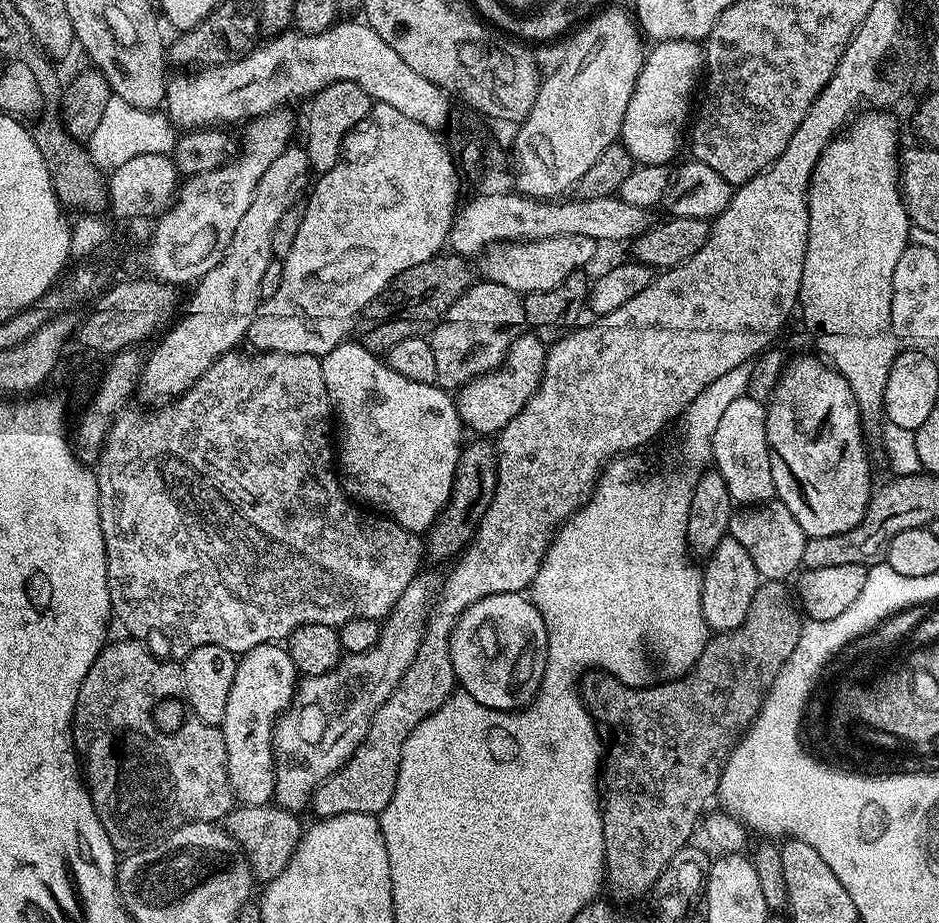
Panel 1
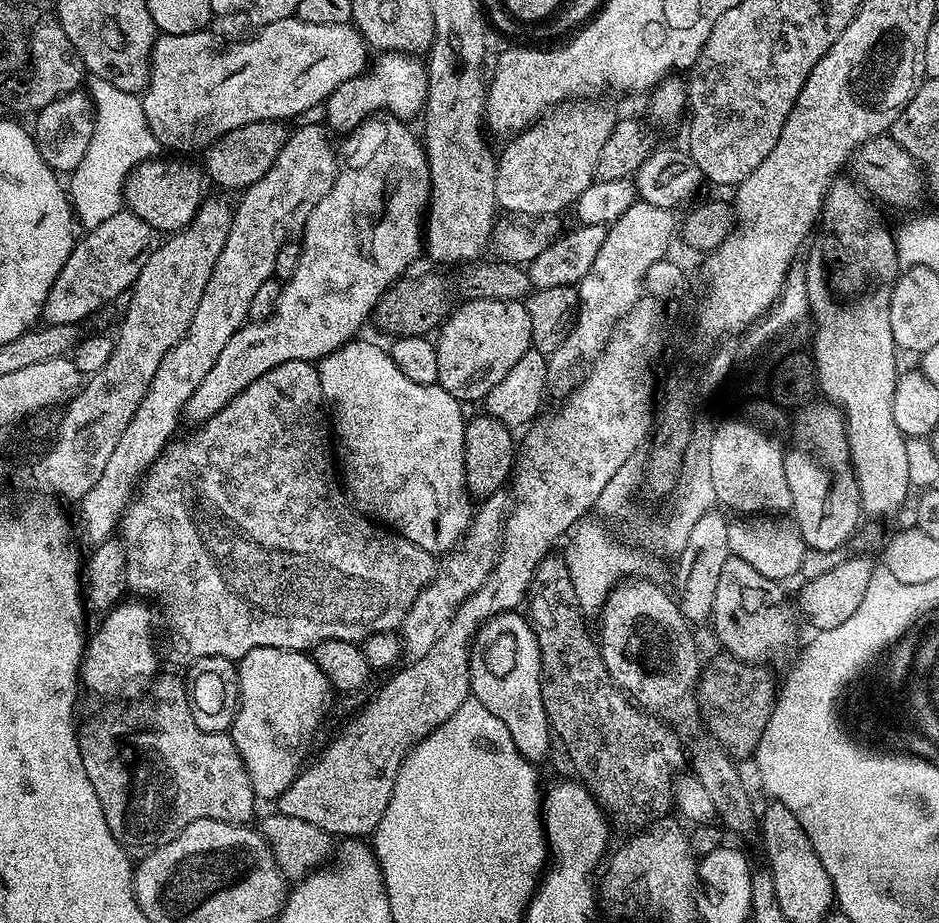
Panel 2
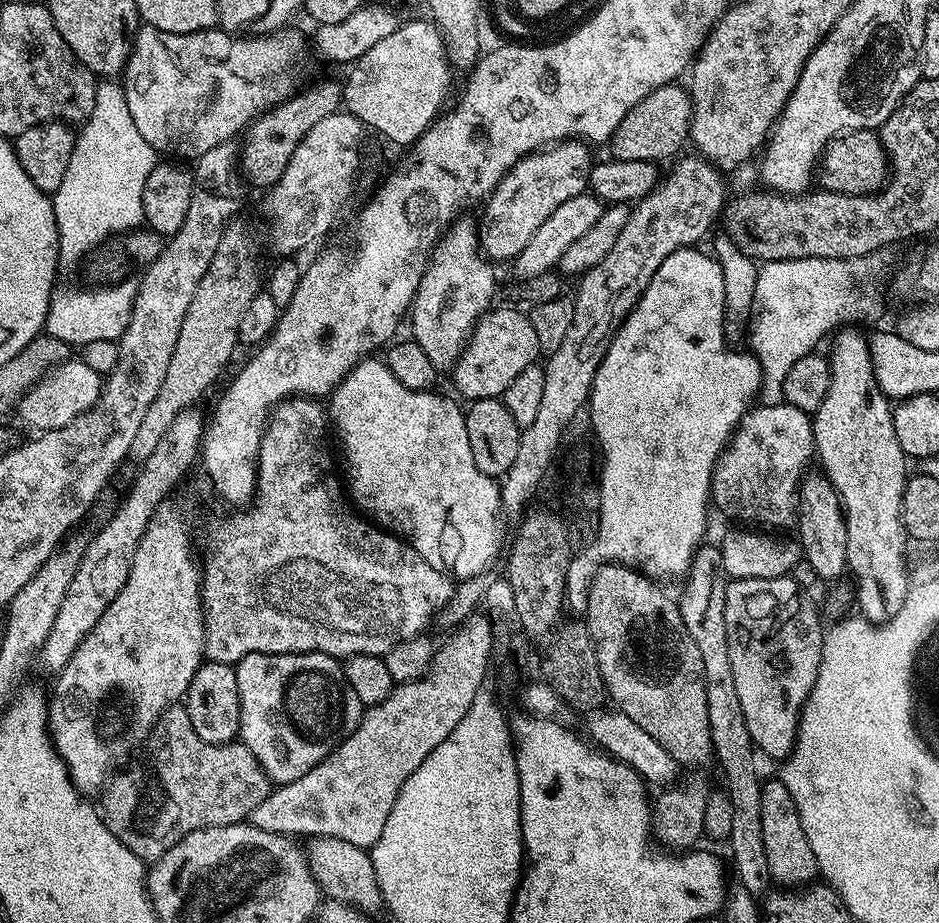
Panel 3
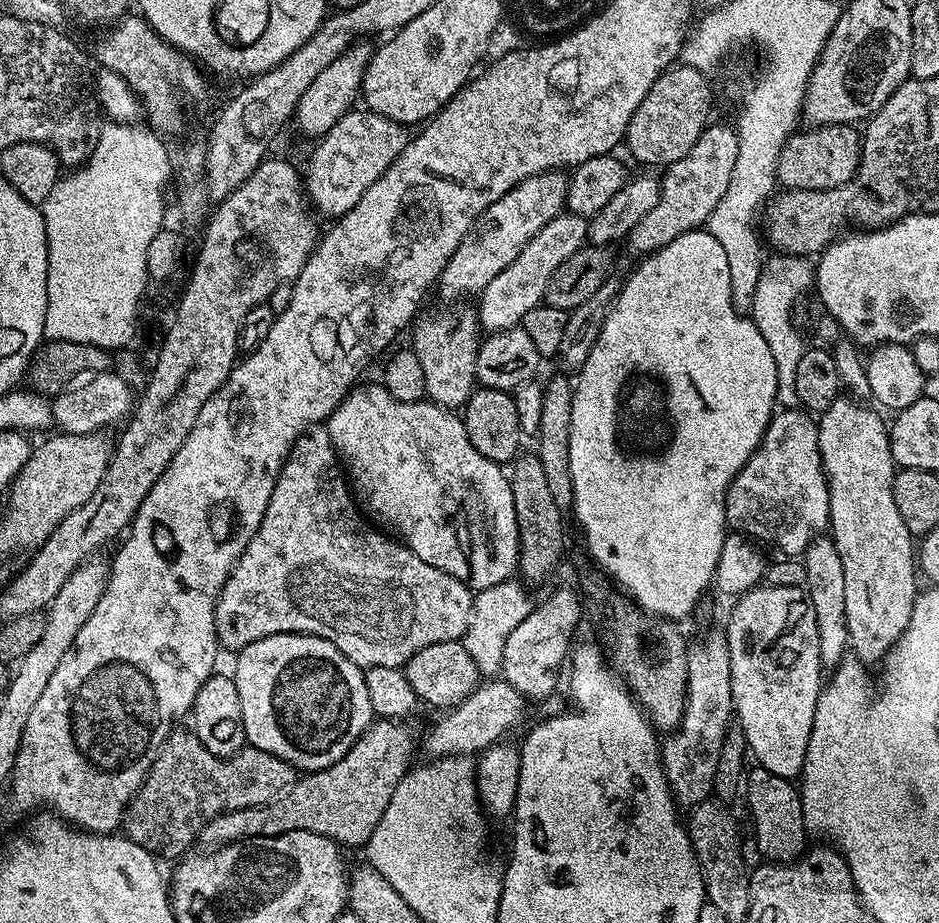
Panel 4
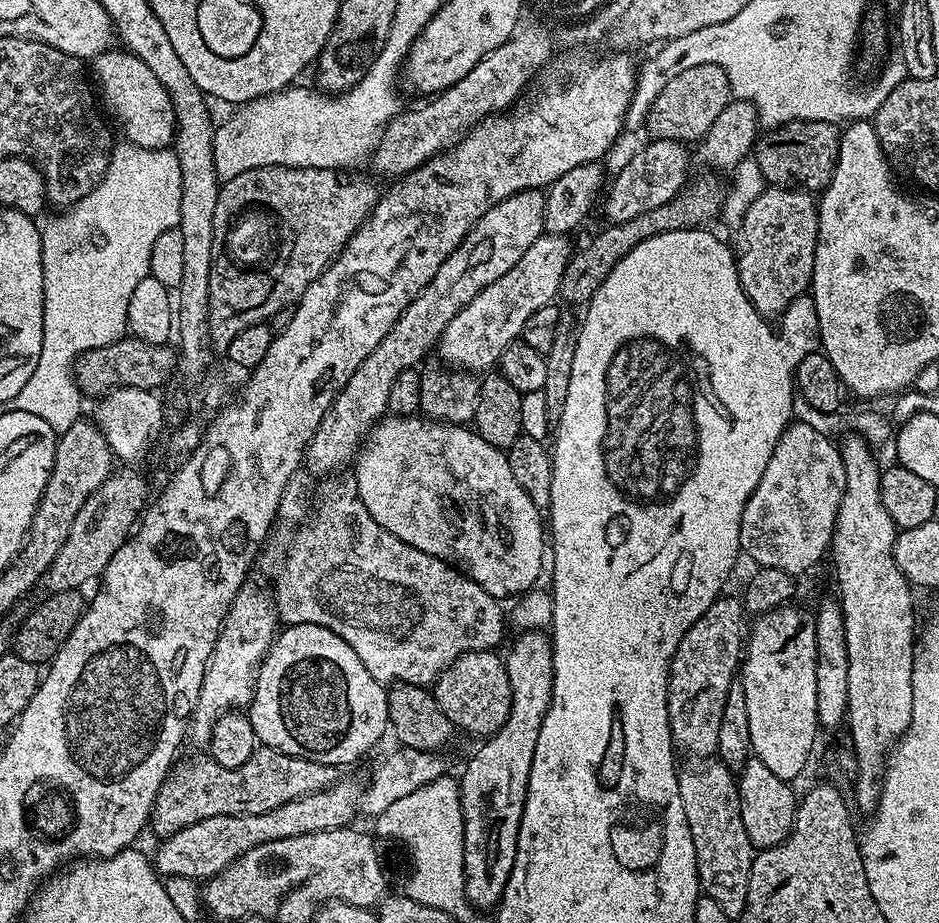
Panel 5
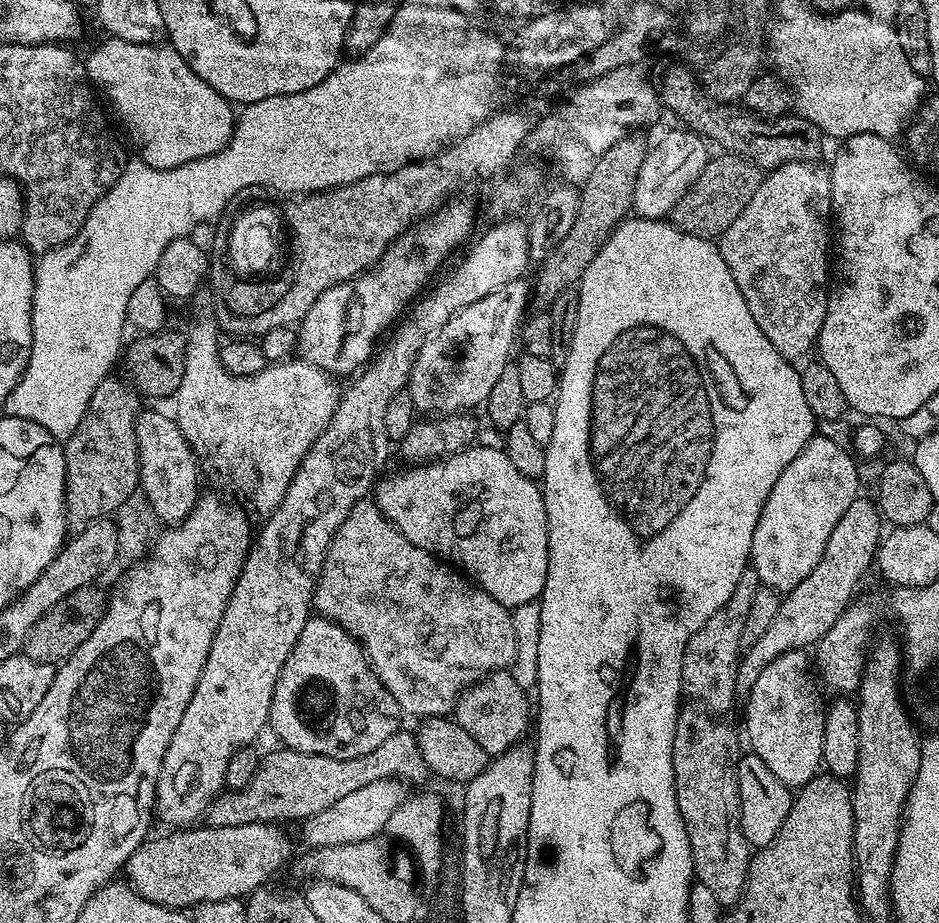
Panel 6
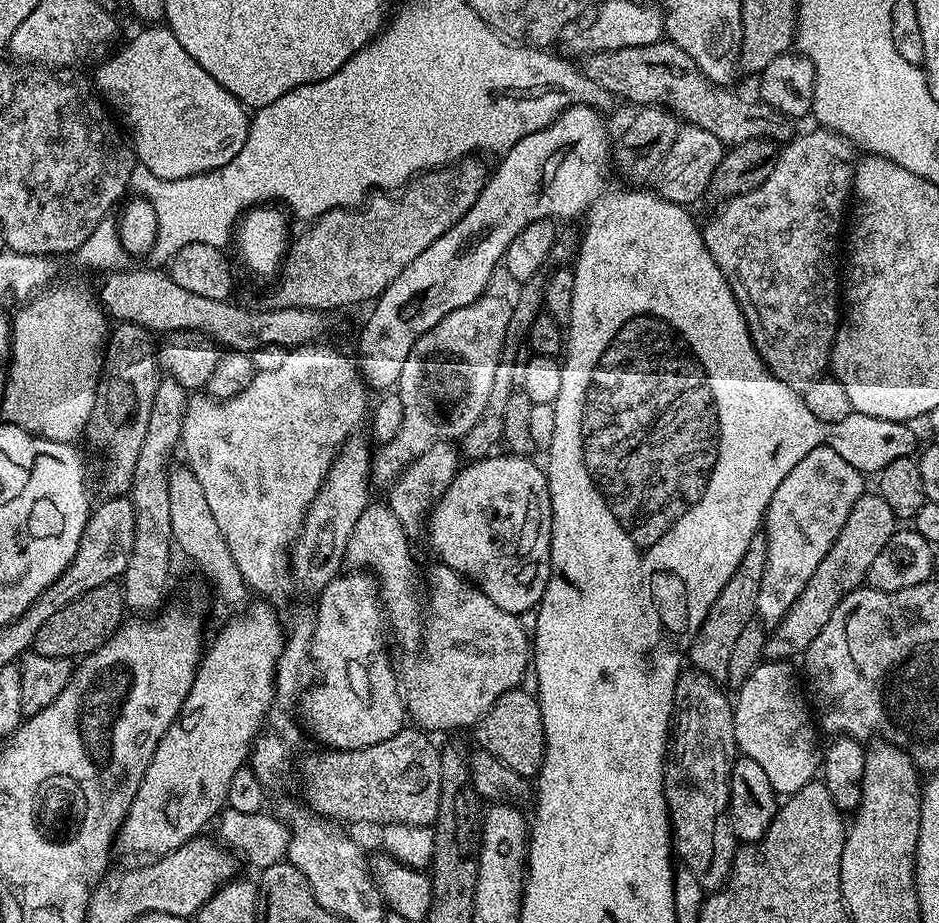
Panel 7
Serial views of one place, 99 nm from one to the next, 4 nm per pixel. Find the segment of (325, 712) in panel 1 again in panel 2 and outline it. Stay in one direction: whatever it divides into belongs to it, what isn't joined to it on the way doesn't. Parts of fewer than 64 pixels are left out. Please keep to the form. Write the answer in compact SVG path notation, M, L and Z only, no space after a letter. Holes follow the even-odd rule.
M504 490L481 499L475 505L472 523L464 533L462 546L447 553L439 561L430 583L420 591L418 598L414 598L402 625L402 644L412 660L423 658L430 646L438 642L442 630L446 630L450 618L454 618L458 606L472 597L494 570L500 557L500 539L504 536L504 523L512 501L511 495Z

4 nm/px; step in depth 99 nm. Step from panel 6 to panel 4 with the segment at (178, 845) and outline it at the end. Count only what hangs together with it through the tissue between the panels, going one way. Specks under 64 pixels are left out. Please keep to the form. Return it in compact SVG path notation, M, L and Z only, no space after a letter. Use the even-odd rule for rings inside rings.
M389 718L377 719L356 739L352 749L338 762L334 762L334 766L301 775L291 788L265 804L263 808L243 808L226 812L223 816L215 816L204 828L202 840L208 843L205 845L219 846L231 844L233 840L247 840L254 836L280 836L283 832L290 830L310 830L314 834L329 836L341 846L367 845L382 814L386 814L386 806L390 806L390 798L394 790L408 775L410 765L413 763L411 762L412 732L404 724L407 723Z

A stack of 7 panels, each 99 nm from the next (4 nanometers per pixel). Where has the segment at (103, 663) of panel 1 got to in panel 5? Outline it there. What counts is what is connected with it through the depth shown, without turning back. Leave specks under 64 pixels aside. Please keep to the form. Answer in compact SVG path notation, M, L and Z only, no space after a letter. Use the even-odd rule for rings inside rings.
M257 747L256 753L250 758L250 762L243 764L241 768L227 768L218 766L207 755L192 760L189 764L173 763L172 771L168 773L162 786L158 790L158 798L152 807L152 819L150 828L157 832L157 837L167 838L190 826L194 822L202 822L206 818L215 816L249 816L250 814L266 814L278 806L282 806L291 800L297 800L308 796L311 792L321 792L331 788L338 779L338 768L334 764L319 764L306 758L287 756L273 748Z

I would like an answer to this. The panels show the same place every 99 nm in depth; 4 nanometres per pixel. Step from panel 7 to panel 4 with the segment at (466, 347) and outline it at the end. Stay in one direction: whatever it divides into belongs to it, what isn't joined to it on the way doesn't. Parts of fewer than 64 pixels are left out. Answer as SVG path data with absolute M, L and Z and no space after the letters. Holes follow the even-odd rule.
M565 210L546 222L546 226L542 226L542 230L538 230L538 234L534 234L526 246L522 246L522 254L518 254L518 258L514 258L514 262L510 262L510 266L506 266L506 270L502 270L502 274L498 274L494 282L490 282L490 286L479 293L478 319L481 329L491 334L517 327L525 314L543 301L550 274L554 274L554 270L558 270L558 266L562 266L570 254L585 247L587 238L588 220L573 212Z

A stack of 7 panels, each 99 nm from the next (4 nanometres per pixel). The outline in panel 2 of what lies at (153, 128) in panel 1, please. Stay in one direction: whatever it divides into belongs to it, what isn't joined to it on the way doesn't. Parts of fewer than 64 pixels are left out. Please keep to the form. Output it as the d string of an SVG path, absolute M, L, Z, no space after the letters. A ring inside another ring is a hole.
M89 79L87 91L92 98L96 111L94 122L94 138L90 138L90 147L82 162L70 174L72 181L67 181L68 199L72 201L75 219L84 223L85 229L102 226L106 218L114 218L124 207L124 184L133 168L146 160L161 155L162 149L150 126L146 122L143 99L135 92L118 90L118 86L110 86L110 82Z

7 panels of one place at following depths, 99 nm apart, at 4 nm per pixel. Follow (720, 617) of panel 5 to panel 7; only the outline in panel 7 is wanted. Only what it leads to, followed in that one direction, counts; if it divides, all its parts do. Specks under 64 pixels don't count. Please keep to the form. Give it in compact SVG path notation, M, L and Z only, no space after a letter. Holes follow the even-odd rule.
M758 534L750 542L746 554L742 554L742 562L738 570L734 570L730 582L726 582L722 594L718 594L714 606L710 606L710 614L706 614L698 634L692 639L692 644L688 648L687 659L691 667L706 673L717 682L727 681L730 670L730 653L734 651L734 645L738 642L738 637L742 635L744 627L756 616L758 590L762 590L762 574L766 574L767 553L767 539Z

